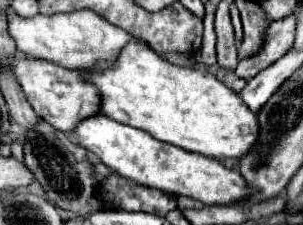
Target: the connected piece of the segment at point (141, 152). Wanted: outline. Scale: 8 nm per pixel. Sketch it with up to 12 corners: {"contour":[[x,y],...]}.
{"contour":[[104,115],[78,145],[138,185],[206,205],[252,195],[236,169]]}

